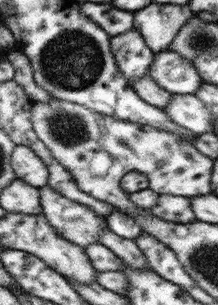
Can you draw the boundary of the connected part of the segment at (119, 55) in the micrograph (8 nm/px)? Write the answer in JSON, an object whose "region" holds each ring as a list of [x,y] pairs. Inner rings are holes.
{"region":[[[137,30],[110,38],[111,53],[117,68],[128,80],[129,86],[141,77],[147,76],[153,66],[155,53],[147,46]]]}

